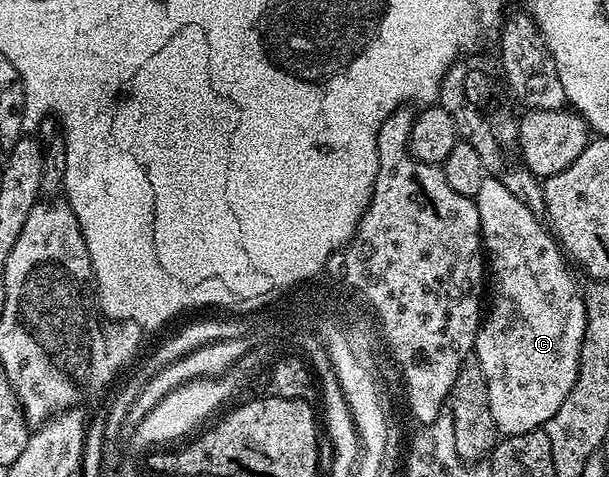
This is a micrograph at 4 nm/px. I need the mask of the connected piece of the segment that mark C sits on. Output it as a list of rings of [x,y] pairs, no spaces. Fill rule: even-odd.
[[[486,175],[483,186],[479,186],[479,194],[475,199],[479,210],[479,222],[481,223],[481,242],[487,256],[489,252],[490,258],[493,259],[493,268],[491,264],[493,305],[490,308],[488,305],[487,315],[482,319],[480,328],[477,329],[475,359],[486,376],[491,415],[495,420],[498,433],[502,437],[527,434],[531,430],[545,425],[553,417],[555,410],[559,410],[559,406],[563,406],[563,398],[567,398],[567,394],[571,394],[571,386],[575,386],[575,378],[579,370],[579,354],[581,353],[583,334],[585,333],[585,298],[582,289],[580,287],[577,289],[577,284],[573,281],[572,274],[569,273],[570,265],[567,263],[566,257],[563,255],[562,249],[559,247],[552,231],[542,221],[541,225],[537,221],[540,220],[538,213],[533,212],[518,196],[511,194],[511,190],[507,190],[507,186],[503,186],[503,182],[497,179],[496,175]]]

